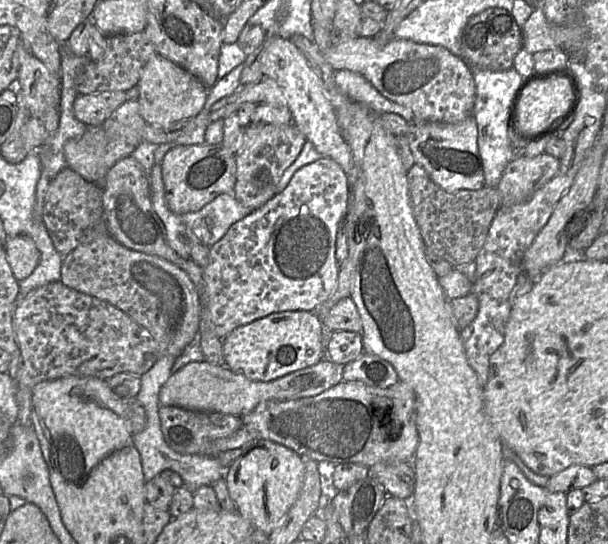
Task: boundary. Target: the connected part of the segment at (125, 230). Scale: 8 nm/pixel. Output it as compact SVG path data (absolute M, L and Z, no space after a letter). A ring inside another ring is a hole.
M124 157L109 168L102 186L102 209L106 230L116 242L129 250L158 256L181 268L192 280L202 301L202 268L169 247L163 223L151 205L149 176L134 157Z

